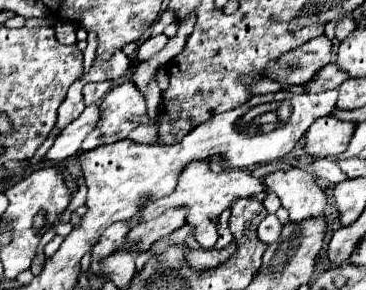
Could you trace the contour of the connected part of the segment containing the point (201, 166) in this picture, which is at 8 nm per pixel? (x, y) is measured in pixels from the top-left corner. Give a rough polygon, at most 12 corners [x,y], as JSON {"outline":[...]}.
{"outline":[[183,168],[173,194],[145,200],[139,222],[187,208],[185,224],[201,248],[219,238],[217,218],[235,198],[265,190],[245,170]]}

